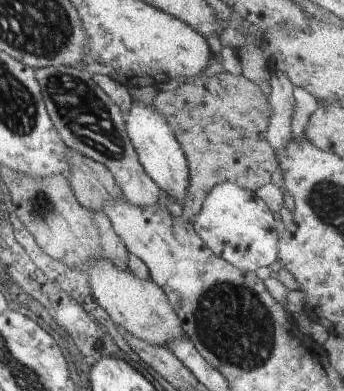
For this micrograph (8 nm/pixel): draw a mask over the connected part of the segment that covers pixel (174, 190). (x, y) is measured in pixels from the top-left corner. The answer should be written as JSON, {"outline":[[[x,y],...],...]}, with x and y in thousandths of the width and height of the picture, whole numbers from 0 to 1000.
{"outline":[[[392,246],[387,251],[392,261],[384,266],[384,279],[363,297],[369,348],[378,350],[395,391],[401,391],[401,407],[407,407],[413,427],[442,455],[442,463],[459,471],[474,494],[497,499],[506,509],[515,509],[517,519],[532,522],[541,509],[552,453],[549,417],[529,386],[529,373],[494,335],[483,304],[465,289],[453,289],[448,271],[424,269],[410,256],[398,256]]]}

